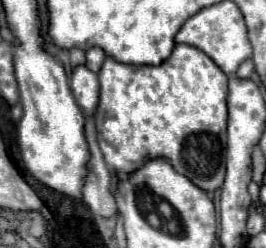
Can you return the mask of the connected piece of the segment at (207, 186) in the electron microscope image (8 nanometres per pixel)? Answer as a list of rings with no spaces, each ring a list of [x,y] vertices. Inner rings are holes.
[[[177,44],[171,56],[159,66],[131,66],[105,58],[99,82],[101,100],[95,114],[95,126],[107,168],[127,176],[137,172],[147,160],[163,158],[175,168],[175,172],[187,176],[205,192],[215,192],[223,186],[227,146],[227,76],[205,52],[187,44]]]

